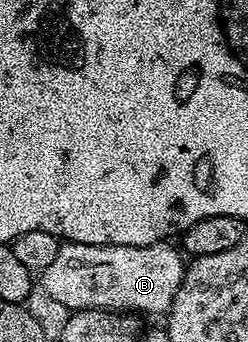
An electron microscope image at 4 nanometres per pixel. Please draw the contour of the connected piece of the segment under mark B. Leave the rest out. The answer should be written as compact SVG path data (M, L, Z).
M64 242L50 266L39 273L38 284L54 303L67 310L98 308L164 314L174 302L186 267L185 257L170 245L168 242L146 246Z

